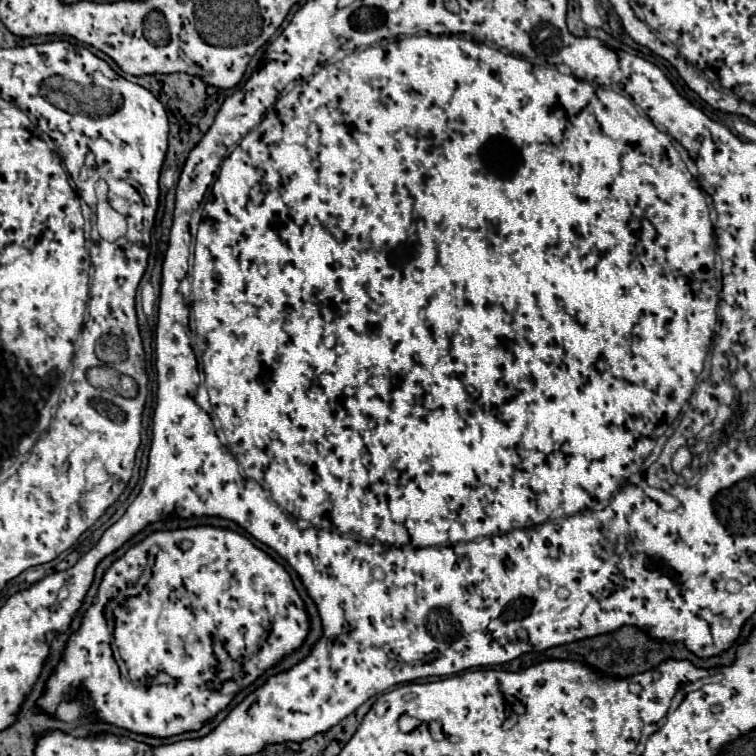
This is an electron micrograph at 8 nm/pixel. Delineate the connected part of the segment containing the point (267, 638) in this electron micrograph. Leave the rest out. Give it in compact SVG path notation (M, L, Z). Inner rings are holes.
M214 526L154 532L132 546L106 570L98 590L98 602L88 608L80 630L72 634L64 650L64 660L48 678L46 692L38 704L42 710L50 712L50 708L58 706L64 690L84 682L84 690L96 700L94 708L98 710L98 716L114 726L158 738L198 730L232 700L230 696L218 694L216 686L212 686L218 674L218 660L212 650L214 638L220 638L232 656L244 658L244 686L252 684L264 670L304 642L308 634L308 616L300 596L292 590L294 586L288 572L238 532ZM142 574L150 574L144 590L118 604L110 620L106 616L106 606L110 606L124 590L136 586ZM160 672L172 680L156 680Z

